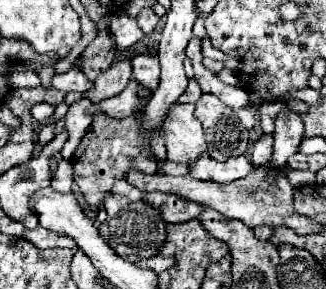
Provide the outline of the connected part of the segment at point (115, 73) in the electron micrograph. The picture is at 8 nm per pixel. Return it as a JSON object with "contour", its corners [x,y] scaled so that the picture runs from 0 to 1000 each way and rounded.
{"contour":[[[377,204],[377,211],[347,218],[322,253],[310,253],[291,273],[285,315],[206,322],[196,349],[206,363],[218,363],[218,356],[230,356],[248,336],[273,336],[285,356],[304,356],[304,349],[316,349],[328,336],[347,336],[353,322],[371,322],[396,280],[402,280],[402,211]]]}

